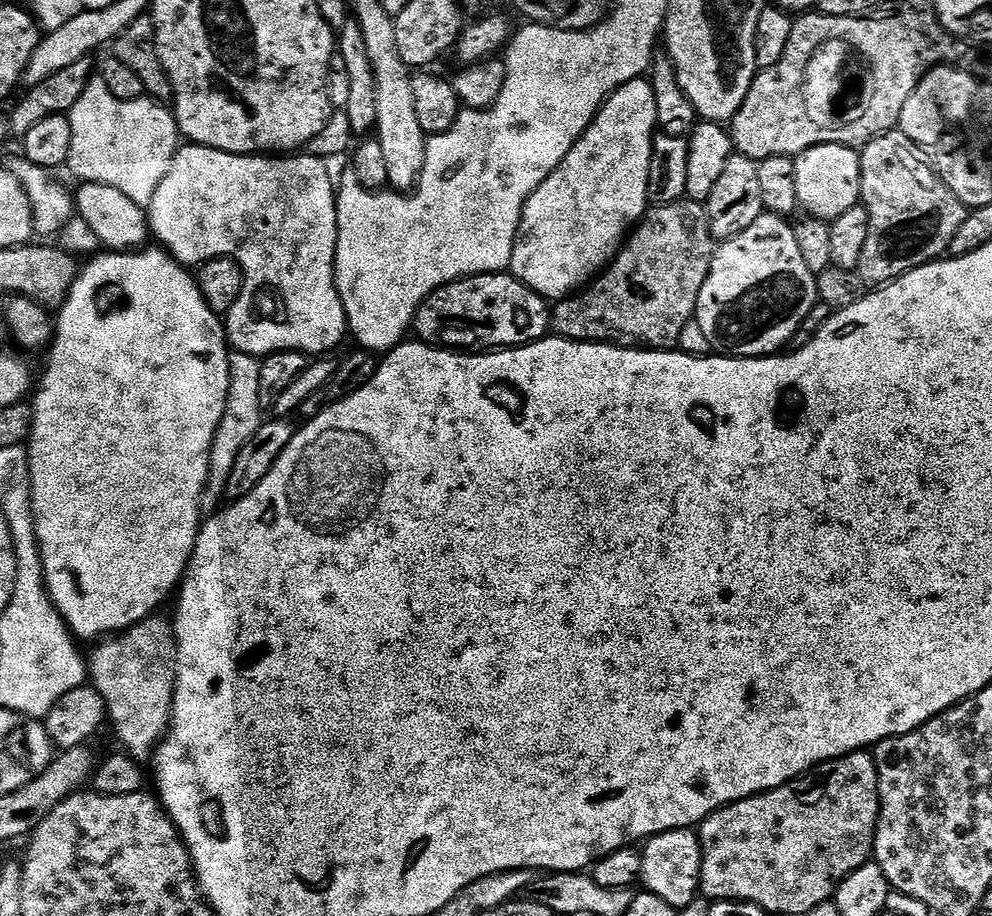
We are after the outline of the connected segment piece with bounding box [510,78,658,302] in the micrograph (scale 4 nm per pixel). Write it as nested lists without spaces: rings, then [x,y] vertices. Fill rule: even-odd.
[[[647,79],[631,80],[623,84],[617,92],[613,92],[605,100],[603,106],[600,107],[598,114],[590,122],[590,126],[580,135],[578,142],[574,142],[574,146],[568,149],[566,158],[562,158],[559,166],[544,179],[542,186],[538,186],[538,190],[534,190],[532,197],[524,204],[524,213],[520,219],[520,229],[516,235],[514,250],[512,251],[511,275],[525,284],[527,288],[533,288],[545,300],[555,302],[564,299],[566,296],[573,295],[577,290],[583,289],[593,277],[603,272],[612,263],[613,258],[616,257],[616,253],[620,251],[630,230],[640,223],[640,220],[650,207],[648,195],[646,194],[646,178],[650,170],[652,138],[656,135],[657,131],[658,125],[656,122],[656,107],[654,106],[654,90]]]

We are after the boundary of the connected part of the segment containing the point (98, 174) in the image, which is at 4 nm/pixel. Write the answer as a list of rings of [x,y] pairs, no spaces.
[[[99,78],[89,80],[82,98],[74,102],[71,112],[67,113],[70,122],[70,154],[66,165],[77,176],[77,181],[86,184],[101,184],[114,186],[114,190],[122,190],[130,202],[147,206],[154,198],[154,190],[166,178],[166,170],[170,170],[170,162],[176,156],[178,147],[178,129],[176,117],[168,112],[163,103],[151,98],[135,100],[134,102],[118,102],[110,90],[106,90],[106,82]]]

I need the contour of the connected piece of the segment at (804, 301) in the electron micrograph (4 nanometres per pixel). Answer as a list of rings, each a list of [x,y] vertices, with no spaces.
[[[765,214],[747,230],[742,230],[742,234],[723,241],[715,249],[710,274],[702,286],[702,294],[698,294],[694,317],[706,333],[713,353],[737,358],[777,355],[789,347],[787,344],[791,342],[792,335],[803,326],[804,319],[818,308],[817,273],[806,267],[794,238],[794,227],[788,223],[783,216]]]

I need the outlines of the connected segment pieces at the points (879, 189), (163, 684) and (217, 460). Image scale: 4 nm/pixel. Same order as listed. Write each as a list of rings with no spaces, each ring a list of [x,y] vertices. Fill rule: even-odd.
[[[899,130],[875,136],[859,149],[860,203],[870,214],[870,234],[858,269],[865,286],[883,286],[945,255],[969,209],[944,185],[935,168]]]
[[[153,614],[122,633],[101,639],[93,648],[96,649],[92,657],[89,655],[86,660],[90,684],[98,690],[98,694],[102,694],[102,702],[106,702],[110,728],[112,724],[120,739],[119,747],[134,759],[147,761],[172,723],[172,695],[176,689],[176,633],[173,621],[169,617],[167,620],[164,614]]]
[[[233,351],[229,355],[230,362],[230,394],[226,402],[226,414],[214,434],[214,442],[210,450],[210,466],[208,467],[208,484],[200,495],[200,510],[204,514],[212,514],[221,507],[225,499],[226,482],[230,482],[230,470],[234,470],[234,461],[238,453],[250,438],[260,429],[262,423],[262,405],[258,398],[258,385],[262,370],[260,360],[250,354]]]

